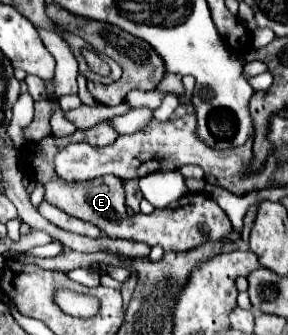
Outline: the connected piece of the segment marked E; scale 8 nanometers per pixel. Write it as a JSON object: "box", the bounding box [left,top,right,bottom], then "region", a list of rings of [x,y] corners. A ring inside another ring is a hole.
{"box":[23,120,233,253],"region":[[[105,120],[73,135],[73,137],[59,139],[59,137],[51,135],[51,137],[43,139],[41,143],[27,145],[27,149],[23,147],[23,161],[31,163],[35,179],[45,185],[45,199],[49,203],[53,203],[67,215],[73,215],[81,221],[97,225],[105,235],[111,235],[113,239],[135,239],[139,243],[147,243],[149,247],[161,245],[165,251],[183,253],[183,251],[191,251],[191,249],[203,245],[205,241],[223,241],[233,231],[231,221],[225,215],[225,211],[207,193],[187,193],[185,197],[171,203],[169,207],[155,209],[151,215],[143,215],[143,213],[129,215],[125,209],[125,191],[121,179],[113,177],[113,175],[105,175],[105,177],[91,179],[91,181],[67,183],[55,173],[53,157],[57,153],[57,145],[67,145],[73,139],[82,139],[93,146],[105,147],[112,144],[117,137],[117,131]],[[201,223],[205,223],[209,227],[207,235],[197,229]]]}

